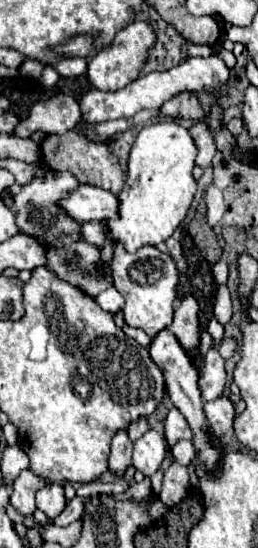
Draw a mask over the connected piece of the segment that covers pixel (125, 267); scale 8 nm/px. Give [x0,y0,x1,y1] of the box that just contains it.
[111,244,179,338]

